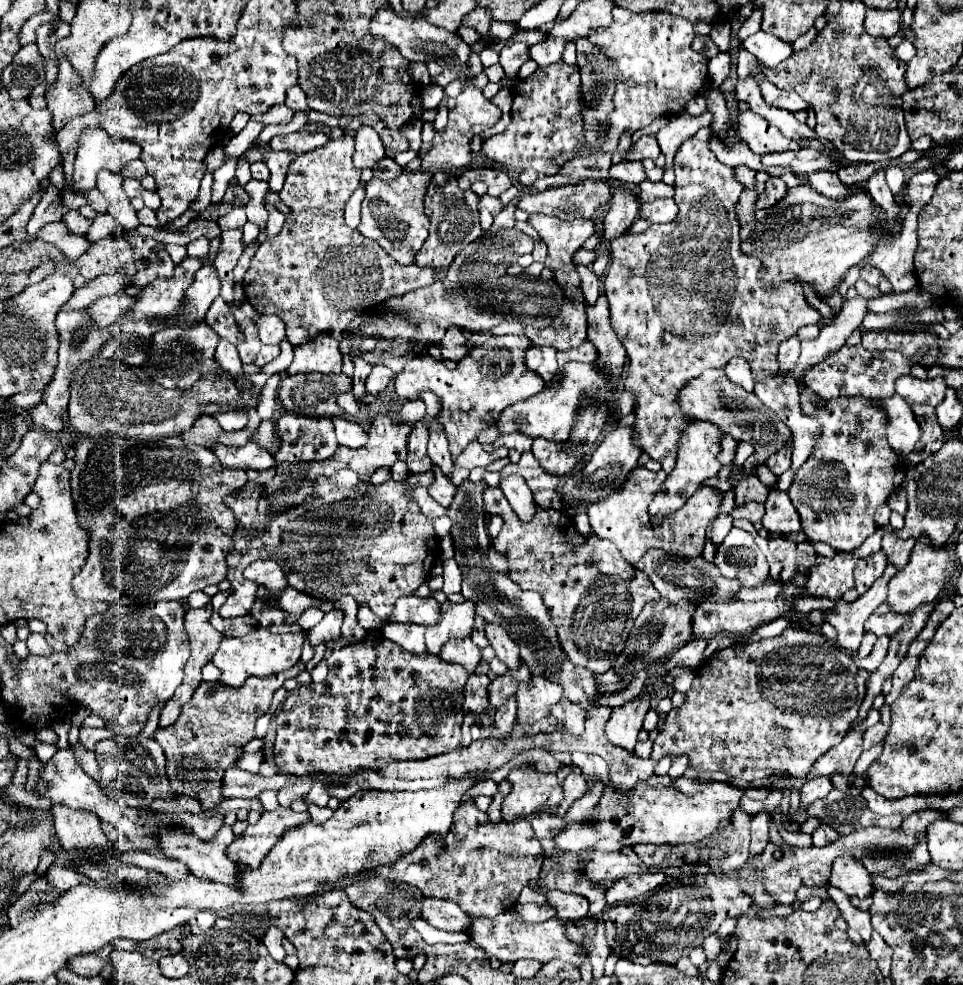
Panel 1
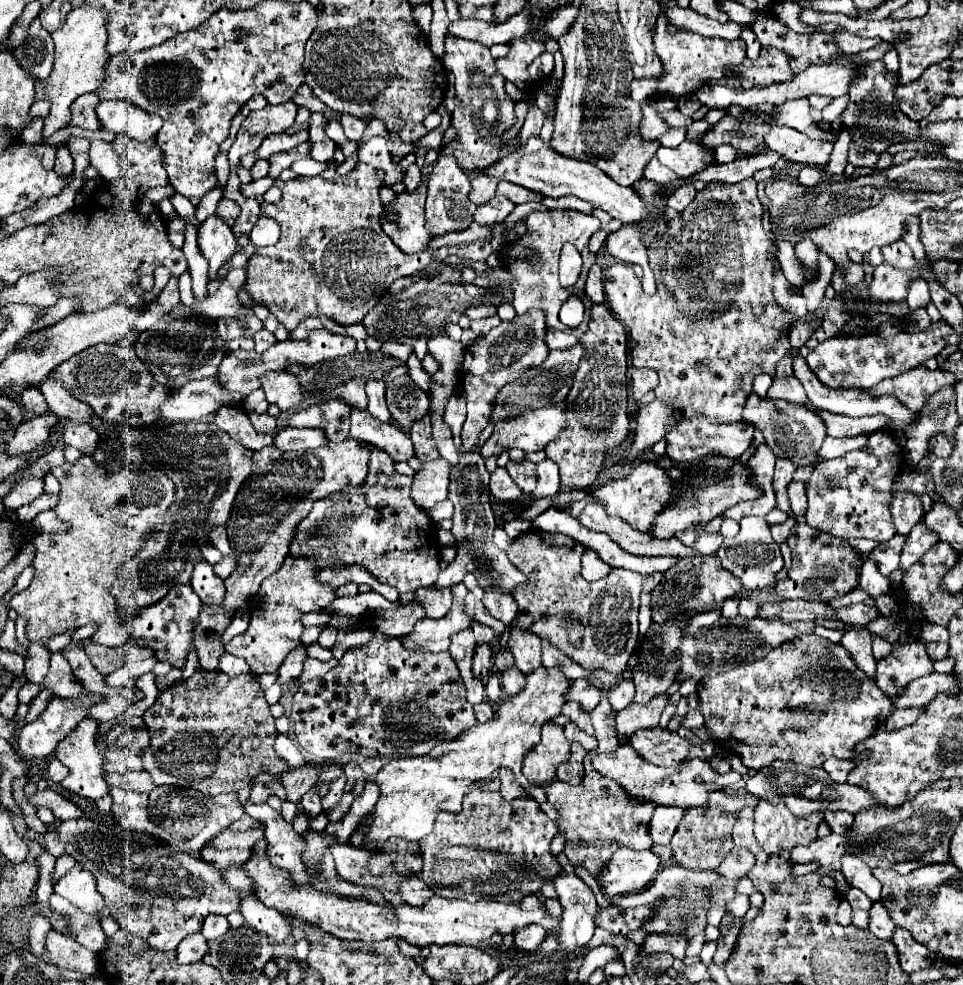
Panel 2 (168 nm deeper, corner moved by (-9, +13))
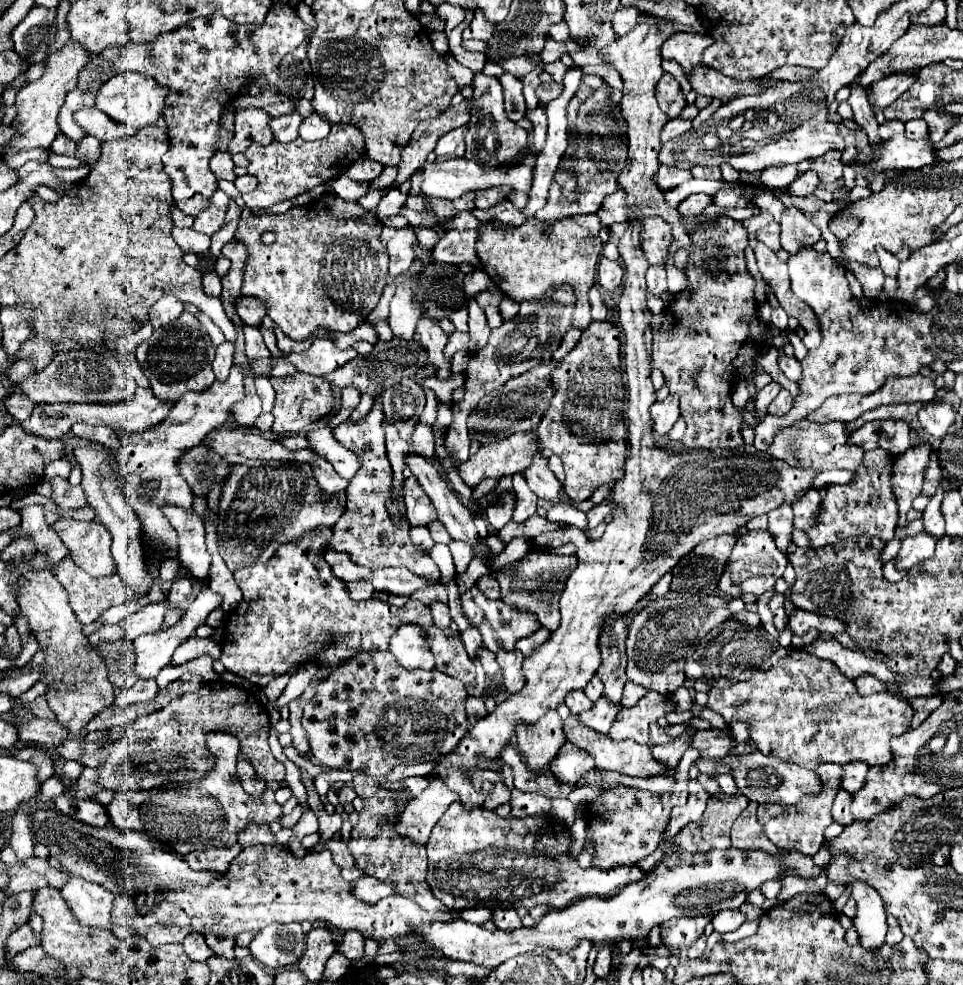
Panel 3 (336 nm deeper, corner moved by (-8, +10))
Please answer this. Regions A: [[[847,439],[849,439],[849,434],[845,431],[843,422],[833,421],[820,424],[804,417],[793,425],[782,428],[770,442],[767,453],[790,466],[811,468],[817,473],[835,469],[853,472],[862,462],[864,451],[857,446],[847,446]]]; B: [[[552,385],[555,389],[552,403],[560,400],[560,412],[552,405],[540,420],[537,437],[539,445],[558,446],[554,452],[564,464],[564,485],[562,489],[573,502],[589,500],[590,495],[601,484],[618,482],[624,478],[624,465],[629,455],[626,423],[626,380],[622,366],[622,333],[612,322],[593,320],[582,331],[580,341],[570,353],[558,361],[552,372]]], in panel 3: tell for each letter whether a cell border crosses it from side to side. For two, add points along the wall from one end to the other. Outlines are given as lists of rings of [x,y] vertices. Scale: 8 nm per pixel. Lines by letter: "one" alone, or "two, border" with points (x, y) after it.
A: one
B: one

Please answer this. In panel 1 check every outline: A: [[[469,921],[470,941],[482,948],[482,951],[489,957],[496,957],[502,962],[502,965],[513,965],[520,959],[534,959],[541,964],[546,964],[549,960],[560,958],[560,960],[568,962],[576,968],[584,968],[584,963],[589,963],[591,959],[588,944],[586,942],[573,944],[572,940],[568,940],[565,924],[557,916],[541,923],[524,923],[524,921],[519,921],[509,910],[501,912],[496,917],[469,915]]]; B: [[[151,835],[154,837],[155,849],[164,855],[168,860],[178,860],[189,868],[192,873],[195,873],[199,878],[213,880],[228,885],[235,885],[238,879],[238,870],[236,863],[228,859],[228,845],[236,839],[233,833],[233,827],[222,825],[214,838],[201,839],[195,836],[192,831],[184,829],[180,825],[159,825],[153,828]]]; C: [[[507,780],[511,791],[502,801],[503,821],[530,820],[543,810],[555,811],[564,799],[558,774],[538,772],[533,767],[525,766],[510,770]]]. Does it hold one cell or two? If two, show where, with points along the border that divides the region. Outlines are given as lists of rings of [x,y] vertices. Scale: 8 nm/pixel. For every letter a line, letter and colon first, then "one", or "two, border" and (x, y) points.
A: one
B: one
C: one

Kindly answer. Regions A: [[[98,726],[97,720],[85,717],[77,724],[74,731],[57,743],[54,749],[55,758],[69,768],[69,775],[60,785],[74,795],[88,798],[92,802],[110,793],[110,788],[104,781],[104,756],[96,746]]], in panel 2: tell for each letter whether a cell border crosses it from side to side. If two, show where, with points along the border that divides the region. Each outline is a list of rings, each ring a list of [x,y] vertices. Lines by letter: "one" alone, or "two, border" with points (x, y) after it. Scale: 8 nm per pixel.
A: one

